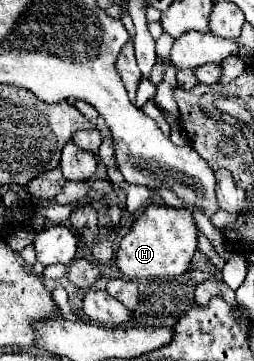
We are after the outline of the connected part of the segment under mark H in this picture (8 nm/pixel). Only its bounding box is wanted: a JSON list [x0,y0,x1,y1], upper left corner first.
[117,204,197,278]

